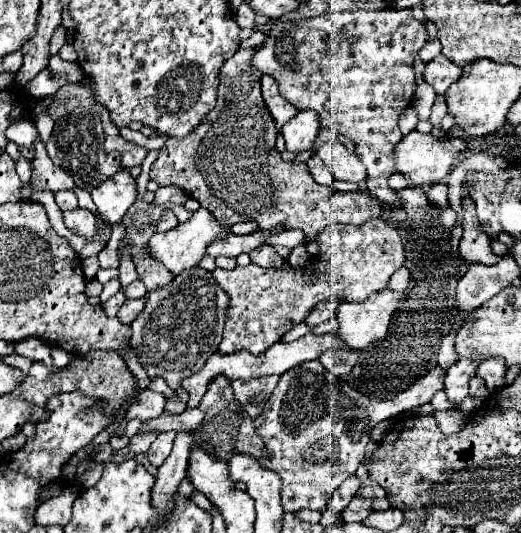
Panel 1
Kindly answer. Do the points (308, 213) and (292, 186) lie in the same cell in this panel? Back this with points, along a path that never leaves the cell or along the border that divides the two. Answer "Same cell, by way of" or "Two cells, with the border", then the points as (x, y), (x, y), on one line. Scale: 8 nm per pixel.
Same cell, by way of (294, 202)

